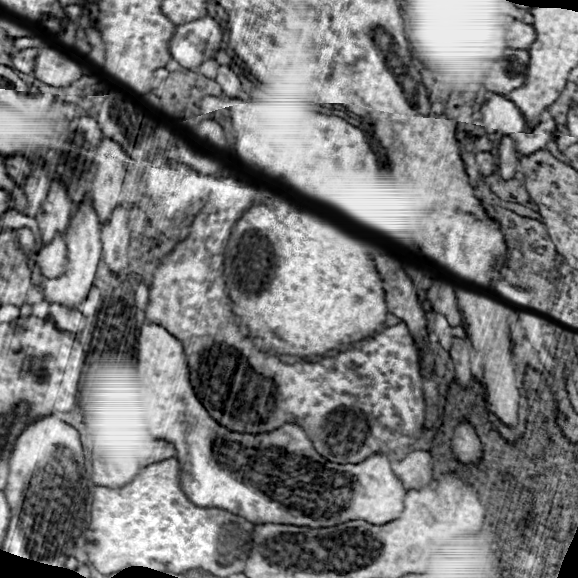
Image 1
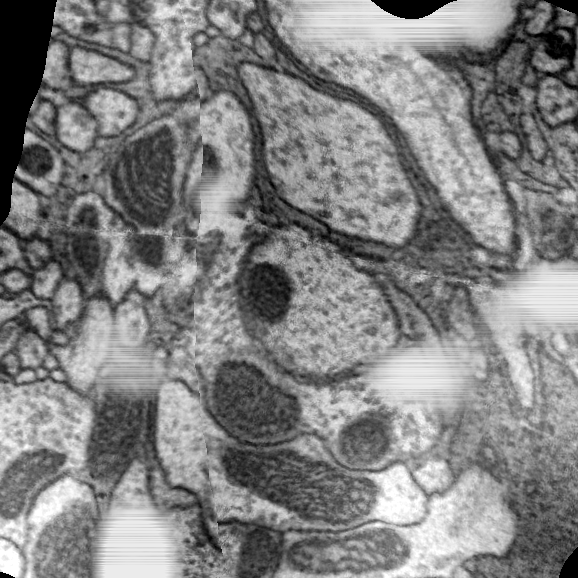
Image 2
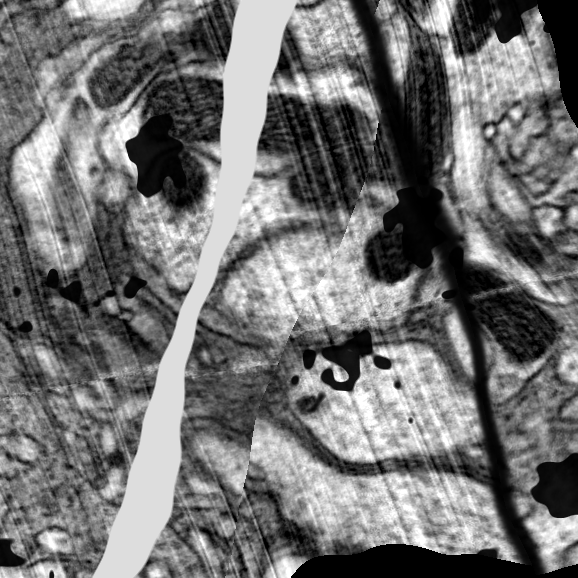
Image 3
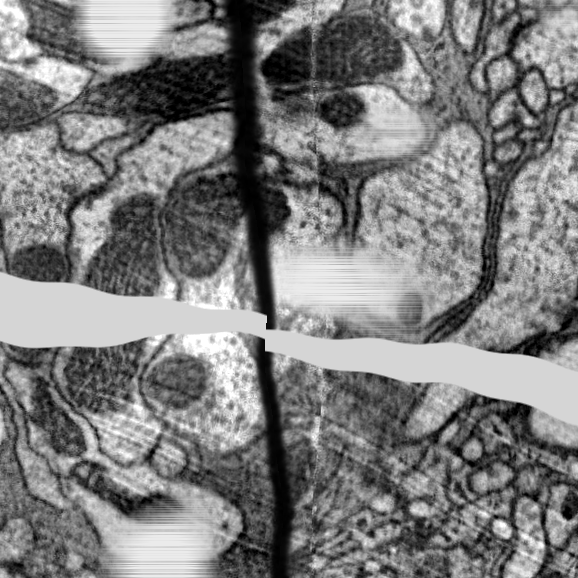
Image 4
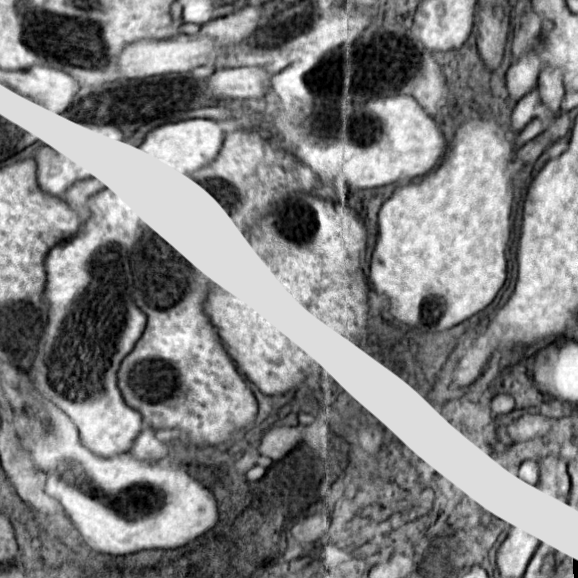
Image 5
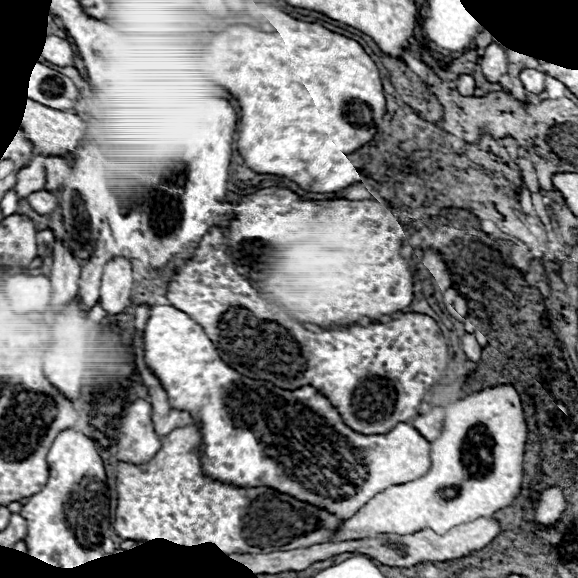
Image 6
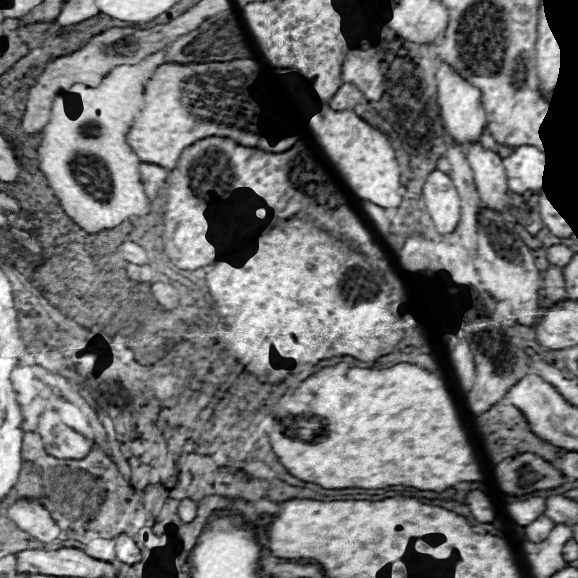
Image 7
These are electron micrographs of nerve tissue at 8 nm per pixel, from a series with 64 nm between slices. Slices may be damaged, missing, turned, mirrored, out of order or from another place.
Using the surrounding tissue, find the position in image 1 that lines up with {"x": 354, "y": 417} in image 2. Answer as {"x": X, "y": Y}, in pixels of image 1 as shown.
{"x": 339, "y": 399}

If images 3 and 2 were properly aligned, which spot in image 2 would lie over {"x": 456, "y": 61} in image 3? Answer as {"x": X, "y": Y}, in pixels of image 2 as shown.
{"x": 70, "y": 449}

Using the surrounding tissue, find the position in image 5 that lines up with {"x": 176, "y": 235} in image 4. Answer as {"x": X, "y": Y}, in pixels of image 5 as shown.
{"x": 139, "y": 278}

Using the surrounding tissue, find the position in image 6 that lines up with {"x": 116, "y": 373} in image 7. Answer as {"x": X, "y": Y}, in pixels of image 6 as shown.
{"x": 501, "y": 213}

